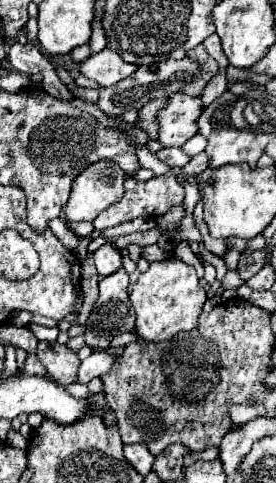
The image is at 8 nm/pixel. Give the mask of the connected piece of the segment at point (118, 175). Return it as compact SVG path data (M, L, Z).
M113 161L89 165L71 185L69 201L63 209L67 221L93 221L109 205L123 197L125 173Z

